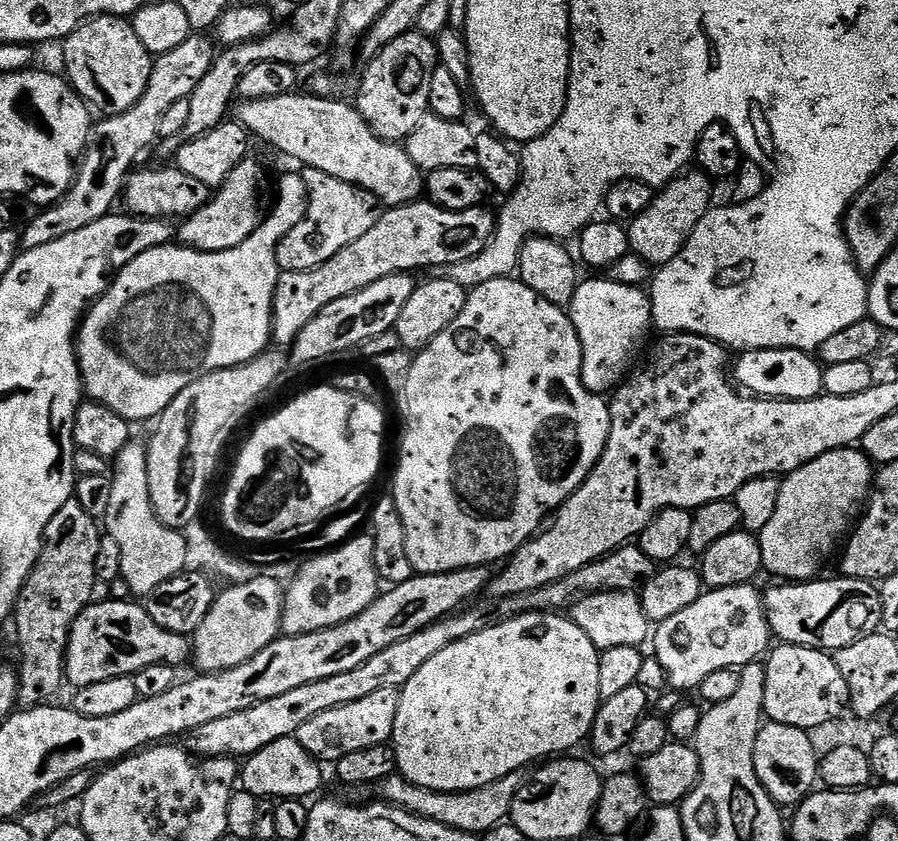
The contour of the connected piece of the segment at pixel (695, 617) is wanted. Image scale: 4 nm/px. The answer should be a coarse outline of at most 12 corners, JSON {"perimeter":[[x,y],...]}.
{"perimeter":[[761,589],[705,591],[654,628],[668,683],[769,651]]}

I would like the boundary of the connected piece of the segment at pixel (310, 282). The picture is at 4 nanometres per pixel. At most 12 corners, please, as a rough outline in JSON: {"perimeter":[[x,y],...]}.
{"perimeter":[[421,198],[310,271],[281,272],[272,338],[390,274],[482,254],[487,207]]}

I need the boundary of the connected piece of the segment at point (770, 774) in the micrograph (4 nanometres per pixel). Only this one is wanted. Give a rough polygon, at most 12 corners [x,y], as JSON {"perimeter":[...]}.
{"perimeter":[[765,723],[754,770],[781,806],[818,784],[818,751],[803,728]]}

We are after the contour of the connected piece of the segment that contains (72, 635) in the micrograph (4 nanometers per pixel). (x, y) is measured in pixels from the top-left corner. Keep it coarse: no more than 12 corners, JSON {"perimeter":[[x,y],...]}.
{"perimeter":[[93,602],[68,634],[73,689],[190,660],[139,603]]}

